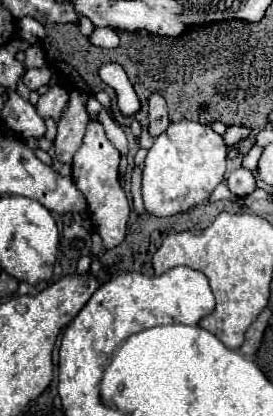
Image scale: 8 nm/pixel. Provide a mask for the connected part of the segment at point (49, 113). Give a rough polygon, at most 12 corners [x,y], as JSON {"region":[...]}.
{"region":[[53,84],[37,102],[41,118],[59,120],[69,92]]}

